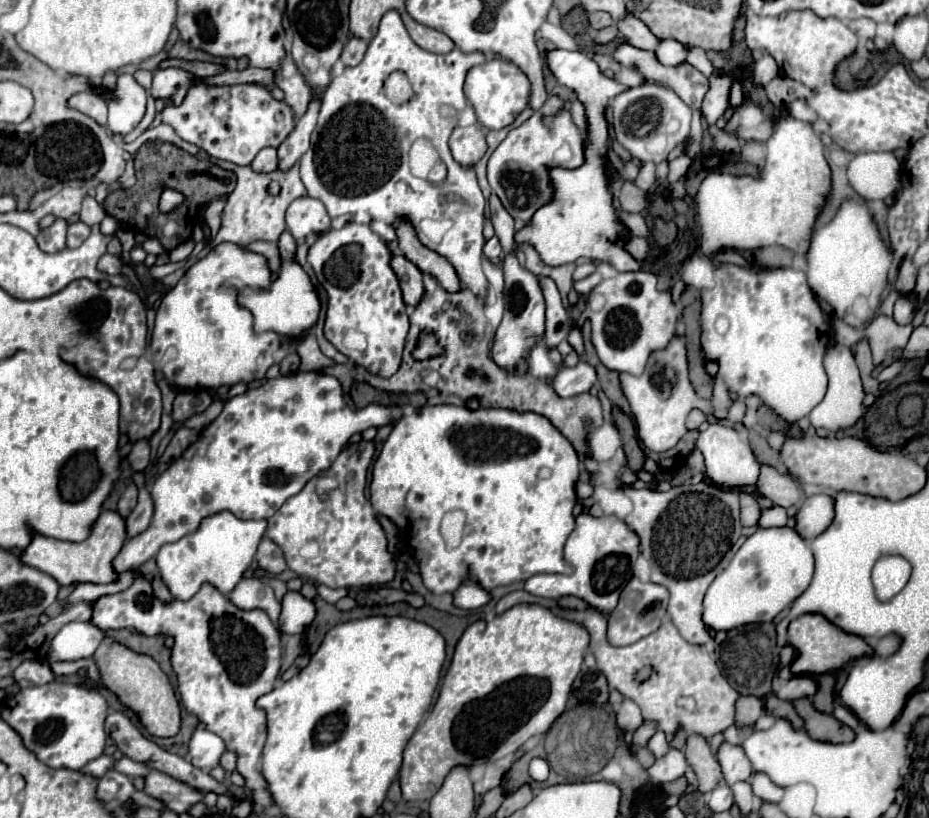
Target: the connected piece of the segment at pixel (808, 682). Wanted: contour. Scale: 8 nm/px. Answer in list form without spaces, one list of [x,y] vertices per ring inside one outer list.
[[[773,677],[773,693],[779,699],[787,699],[787,701],[795,701],[801,697],[811,697],[817,691],[817,683],[809,677],[791,677],[789,681],[781,683],[779,677]]]

